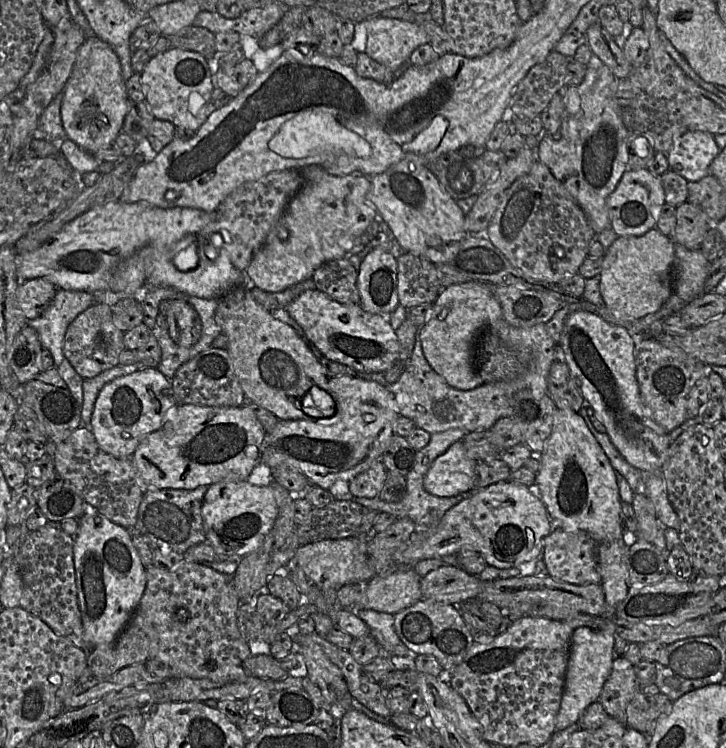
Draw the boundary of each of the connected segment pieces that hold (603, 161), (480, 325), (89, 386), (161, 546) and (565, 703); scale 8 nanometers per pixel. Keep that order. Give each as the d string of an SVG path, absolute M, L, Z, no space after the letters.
M593 54L586 66L583 81L576 86L567 86L564 90L564 116L559 132L554 135L543 132L536 149L536 159L550 169L556 179L562 183L575 202L582 208L596 234L610 227L607 198L615 190L628 169L626 142L629 139L630 130L622 120L622 107L616 98L616 87L617 78L611 69Z
M468 281L444 289L421 328L423 354L432 369L453 388L472 390L484 384L474 367L474 352L482 331L503 319L499 302L488 283Z
M117 365L111 367L93 378L84 379L83 381L83 402L81 418L82 423L90 426L92 413L96 399L102 388L110 381L130 374L138 370L135 365Z
M206 485L199 486L192 490L145 487L134 527L141 535L147 536L162 553L184 553L189 547L206 541L202 503L207 489L208 486Z
M607 622L607 627L601 630L578 627L572 631L571 652L566 670L561 705L556 717L556 731L561 731L572 724L577 724L585 709L599 699L603 685L612 671L614 641L614 622Z

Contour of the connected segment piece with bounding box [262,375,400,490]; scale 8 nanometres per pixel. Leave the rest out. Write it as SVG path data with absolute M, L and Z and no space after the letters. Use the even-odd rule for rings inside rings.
M342 375L329 378L329 388L336 402L333 415L318 419L279 420L273 431L265 434L262 462L270 469L287 465L300 471L312 485L329 490L337 480L349 482L373 462L380 460L389 447L394 425L400 416L395 397L386 386L363 378Z

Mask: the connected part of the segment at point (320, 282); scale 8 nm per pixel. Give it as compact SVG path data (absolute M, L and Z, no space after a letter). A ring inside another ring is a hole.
M347 258L325 262L312 278L316 289L343 304L360 304L358 271Z

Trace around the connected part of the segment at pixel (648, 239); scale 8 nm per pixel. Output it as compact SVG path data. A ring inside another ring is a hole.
M657 227L642 236L619 236L606 250L600 278L600 292L604 305L618 320L634 322L661 309L671 295L670 274L675 259L675 242Z

